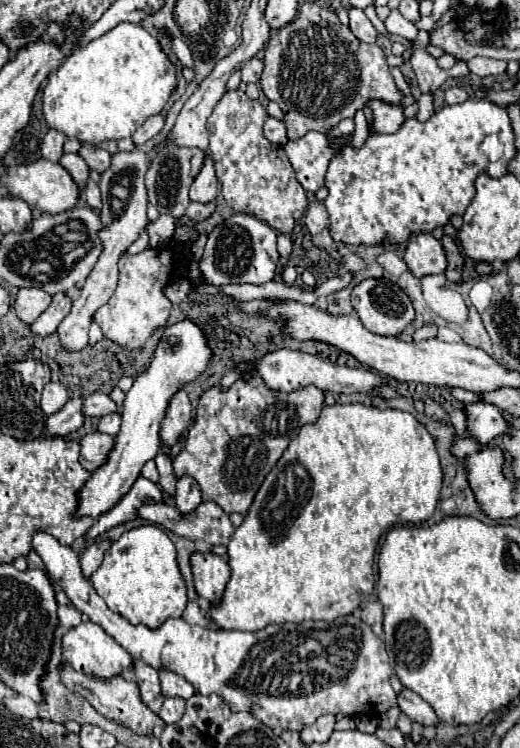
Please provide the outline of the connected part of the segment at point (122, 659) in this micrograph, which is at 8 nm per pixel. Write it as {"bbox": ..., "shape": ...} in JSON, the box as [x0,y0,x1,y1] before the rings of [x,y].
{"bbox":[63,621,133,681],"shape":[[[91,621],[73,627],[63,637],[63,657],[75,671],[91,675],[101,681],[113,679],[121,675],[121,671],[125,669],[133,669],[133,657],[117,641],[113,641],[113,637],[109,637],[97,623],[91,623]]]}

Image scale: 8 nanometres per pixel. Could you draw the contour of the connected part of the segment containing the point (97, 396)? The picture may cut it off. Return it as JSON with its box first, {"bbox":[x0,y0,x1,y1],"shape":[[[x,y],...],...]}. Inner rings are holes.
{"bbox":[81,393,117,417],"shape":[[[91,393],[83,397],[83,405],[81,405],[83,417],[103,417],[115,411],[117,411],[117,405],[105,393]]]}

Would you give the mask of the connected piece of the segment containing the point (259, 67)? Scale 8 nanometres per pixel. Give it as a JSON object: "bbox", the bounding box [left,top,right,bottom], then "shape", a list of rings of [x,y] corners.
{"bbox":[241,57,263,83],"shape":[[[253,57],[241,67],[241,73],[243,73],[243,83],[257,83],[263,73],[263,63],[257,57]]]}

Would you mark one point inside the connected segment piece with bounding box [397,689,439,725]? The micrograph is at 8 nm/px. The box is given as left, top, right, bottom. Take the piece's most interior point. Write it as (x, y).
(410, 703)

